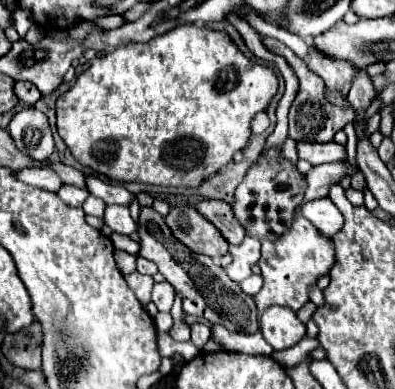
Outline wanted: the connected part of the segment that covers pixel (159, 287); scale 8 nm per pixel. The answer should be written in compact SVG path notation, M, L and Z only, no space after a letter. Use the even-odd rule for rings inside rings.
M155 283L153 287L153 303L157 305L159 311L171 311L175 299L175 289L171 287L171 283Z

